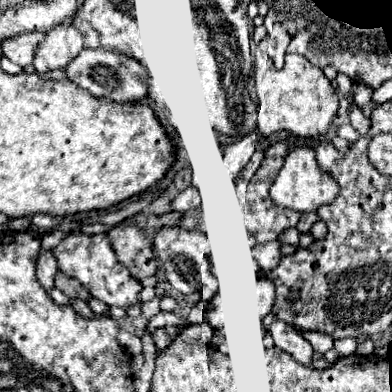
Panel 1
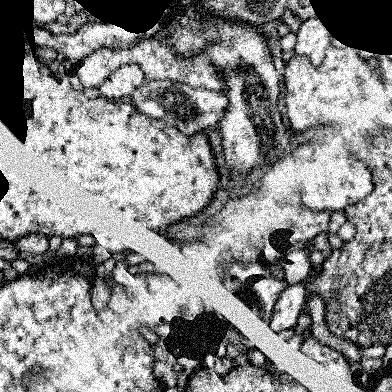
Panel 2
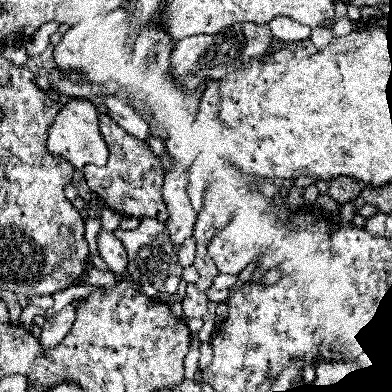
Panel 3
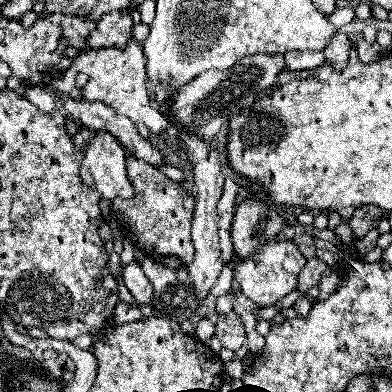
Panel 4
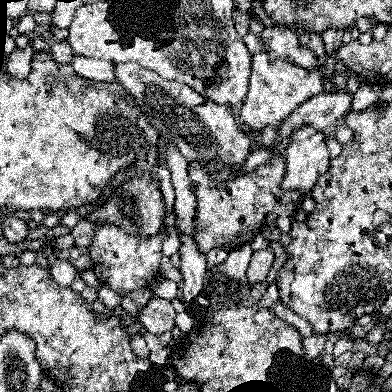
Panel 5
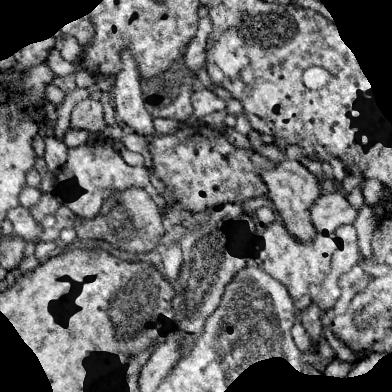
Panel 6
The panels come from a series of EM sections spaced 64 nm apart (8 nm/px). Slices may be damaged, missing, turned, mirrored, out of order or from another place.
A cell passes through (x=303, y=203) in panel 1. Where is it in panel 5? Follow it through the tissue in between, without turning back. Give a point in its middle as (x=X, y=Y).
(x=307, y=156)

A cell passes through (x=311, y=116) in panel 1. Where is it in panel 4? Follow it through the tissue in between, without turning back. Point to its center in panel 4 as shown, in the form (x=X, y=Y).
(x=118, y=76)

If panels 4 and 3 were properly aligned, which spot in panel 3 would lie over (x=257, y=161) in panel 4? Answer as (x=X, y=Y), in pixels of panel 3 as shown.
(x=236, y=129)

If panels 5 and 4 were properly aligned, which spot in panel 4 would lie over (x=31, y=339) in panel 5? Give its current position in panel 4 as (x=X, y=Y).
(x=360, y=350)

